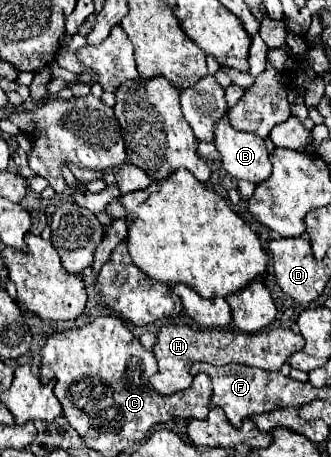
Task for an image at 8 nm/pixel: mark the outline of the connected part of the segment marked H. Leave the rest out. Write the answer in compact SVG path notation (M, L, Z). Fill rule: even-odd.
M166 323L160 327L154 355L158 359L158 373L152 375L150 383L160 395L172 395L184 391L192 383L190 367L196 361L212 363L212 365L228 365L228 363L244 363L250 367L280 371L280 367L288 361L288 357L304 347L304 337L294 333L292 329L262 329L258 333L242 333L234 329L194 329L184 323Z

